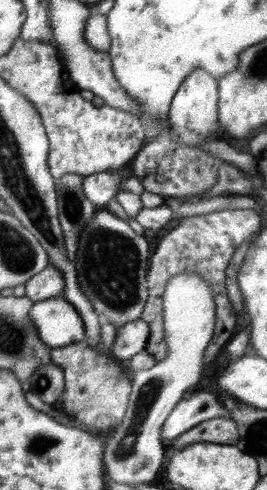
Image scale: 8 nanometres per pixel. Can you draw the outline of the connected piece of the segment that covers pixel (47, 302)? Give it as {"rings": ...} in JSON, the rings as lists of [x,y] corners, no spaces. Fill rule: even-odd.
{"rings":[[[48,298],[36,302],[29,311],[39,337],[49,348],[65,347],[86,339],[82,317],[64,298]]]}

